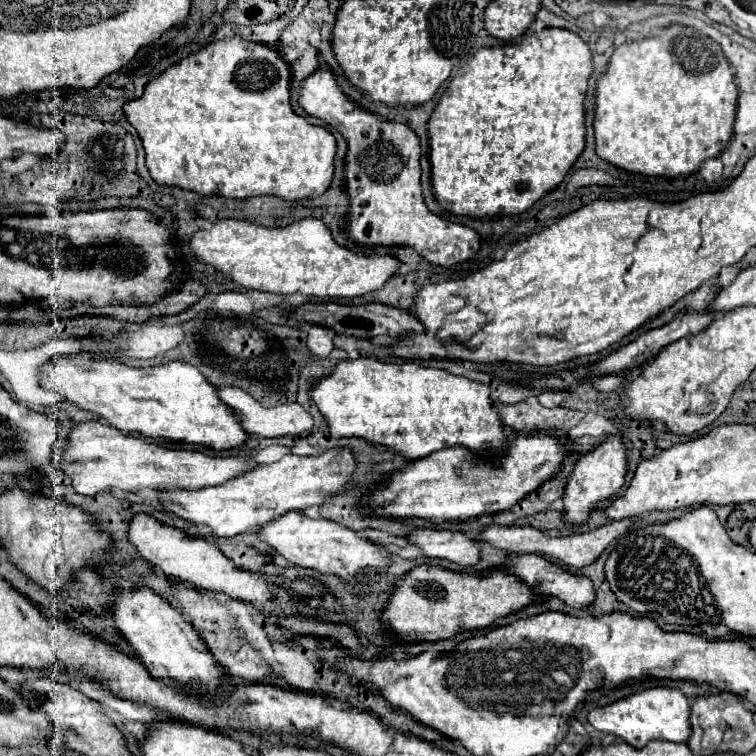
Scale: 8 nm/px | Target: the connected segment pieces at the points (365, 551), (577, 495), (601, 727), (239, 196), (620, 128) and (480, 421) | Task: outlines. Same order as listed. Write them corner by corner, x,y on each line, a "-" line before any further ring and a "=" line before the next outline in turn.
291,510
277,516
273,522
267,522
265,526
261,526
255,536
261,542
275,548
287,560
291,560
291,564
315,568
323,574
337,574
343,580
349,580
355,574
365,574
363,568
367,566
373,566
375,570
383,570
389,562
389,554
385,550
361,538
357,532
331,520
323,520
323,518
313,520
301,514
299,510
=
619,436
607,438
603,444
599,444
595,450
587,452
575,466
571,478
567,480
567,488
563,494
563,516
569,524
573,526
583,526
587,524
593,508
609,500
613,494
617,494
625,482
625,472
627,472
627,460
625,460
625,444
=
647,688
645,692
629,694
603,708
595,708
587,714
589,724
599,732
613,732
621,740
635,748
643,748
651,740
685,742
691,734
689,724
689,700
677,688
=
227,38
227,40
217,40
207,44
203,50
199,50
197,54
187,56
183,62
171,66
167,72
163,72
157,80
151,80
145,86
145,94
137,100
131,100
123,106
127,120
135,126
135,130
139,132
139,138
143,140
143,148
147,154
147,168
151,172
151,178
157,184
165,184
165,186
179,186
183,190
191,190
199,196
211,196
211,194
219,194
223,198
233,198
233,200
247,200
251,196
279,196
287,202
297,202
297,200
305,200
305,198
317,198
323,196
329,188
331,188
331,180
333,180
333,172
335,172
335,154
337,154
337,142
333,138
333,134
321,126
313,126
309,124
305,118
301,118
299,114
293,112
291,108
291,68
289,64
279,56
279,52
275,48
269,48
265,44
255,44
243,38
=
669,26
665,28
659,36
651,36
645,38
641,42
625,42
621,44
615,54
609,60
607,72
605,76
599,80
597,84
597,94
595,94
595,144
597,144
597,154
607,160
609,164
623,168
627,172
637,172
637,174
645,174
645,176
663,176
663,178
679,178
679,176
691,176
693,172
699,170
699,166
709,160
709,158
717,158
725,146
729,144
731,136
733,136
733,124
735,124
735,110
737,110
737,84
735,84
735,76
725,60
725,54
721,50
719,44
715,44
711,38
699,34
693,28
687,26
=
363,354
357,360
345,358
339,360
329,370
329,374
311,382
309,396
317,404
325,422
329,424
333,438
359,436
375,444
391,446
411,460
425,458
431,452
451,446
465,446
471,452
481,452
489,448
499,450
505,440
503,424
499,420
499,414
491,406
487,384
449,374
447,370
425,368
415,362
385,364
375,356
363,356

